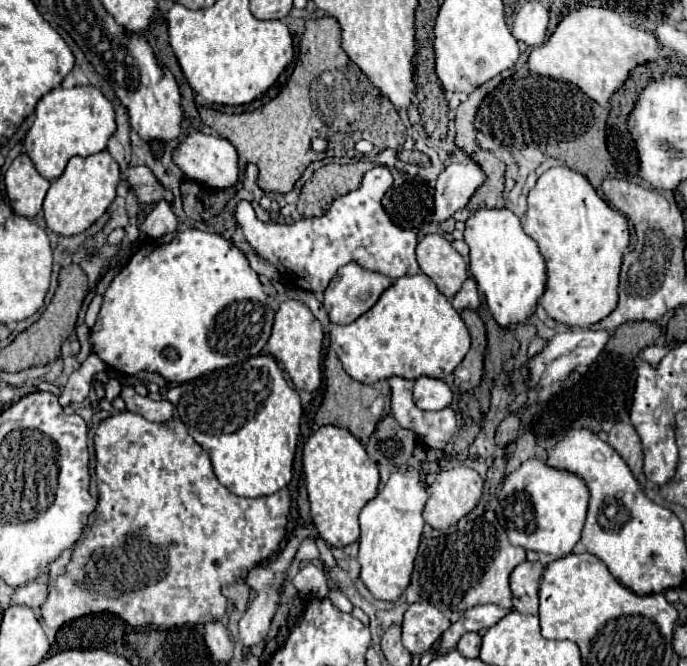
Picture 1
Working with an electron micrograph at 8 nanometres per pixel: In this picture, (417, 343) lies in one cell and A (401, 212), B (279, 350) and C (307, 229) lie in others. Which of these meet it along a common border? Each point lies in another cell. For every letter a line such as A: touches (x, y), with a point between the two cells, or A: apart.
A: apart
B: touches (314, 316)
C: touches (307, 290)

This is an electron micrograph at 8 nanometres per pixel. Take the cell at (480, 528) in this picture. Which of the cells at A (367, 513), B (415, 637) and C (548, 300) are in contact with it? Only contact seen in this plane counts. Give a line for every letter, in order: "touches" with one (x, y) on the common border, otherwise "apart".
A: touches (419, 545)
B: touches (432, 604)
C: apart

